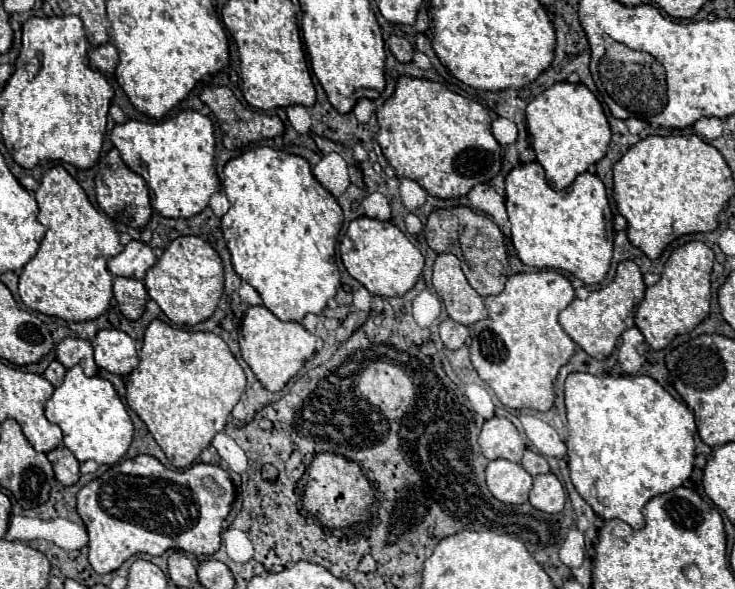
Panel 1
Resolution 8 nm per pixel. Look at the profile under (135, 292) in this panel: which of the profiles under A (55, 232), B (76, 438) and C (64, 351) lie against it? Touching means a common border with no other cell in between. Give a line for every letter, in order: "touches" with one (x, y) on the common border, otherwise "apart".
A: touches (112, 289)
B: apart
C: apart

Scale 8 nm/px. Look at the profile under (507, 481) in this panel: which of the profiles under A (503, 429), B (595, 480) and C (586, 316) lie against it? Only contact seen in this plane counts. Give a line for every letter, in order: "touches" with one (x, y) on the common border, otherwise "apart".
A: touches (505, 459)
B: apart
C: apart

